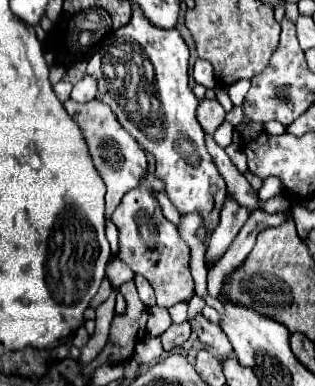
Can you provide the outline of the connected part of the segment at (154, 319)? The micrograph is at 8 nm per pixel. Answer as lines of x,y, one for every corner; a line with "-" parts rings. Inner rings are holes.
154,305
149,309
147,335
159,337
169,325
171,325
171,317
169,317
169,311
166,308

